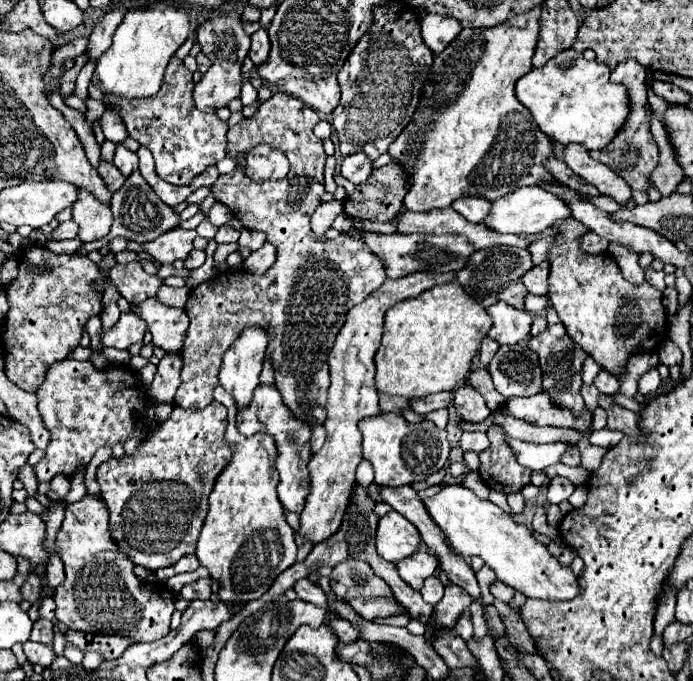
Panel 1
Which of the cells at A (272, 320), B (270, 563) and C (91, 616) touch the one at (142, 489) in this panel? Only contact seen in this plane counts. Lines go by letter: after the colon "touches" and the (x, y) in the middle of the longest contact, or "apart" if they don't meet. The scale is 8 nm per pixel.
A: touches (193, 410)
B: touches (214, 483)
C: touches (111, 533)

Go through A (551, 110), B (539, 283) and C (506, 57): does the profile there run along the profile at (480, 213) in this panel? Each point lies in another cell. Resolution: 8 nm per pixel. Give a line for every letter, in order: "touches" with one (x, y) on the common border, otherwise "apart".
A: apart
B: apart
C: touches (471, 197)

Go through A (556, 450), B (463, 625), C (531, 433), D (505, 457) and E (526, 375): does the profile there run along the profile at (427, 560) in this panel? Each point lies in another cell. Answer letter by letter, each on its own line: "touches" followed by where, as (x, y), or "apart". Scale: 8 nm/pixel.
A: apart
B: apart
C: apart
D: apart
E: apart

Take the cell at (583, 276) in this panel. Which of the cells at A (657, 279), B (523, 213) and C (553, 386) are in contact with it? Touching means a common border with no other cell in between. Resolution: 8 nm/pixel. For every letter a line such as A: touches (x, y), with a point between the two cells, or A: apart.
A: touches (653, 286)
B: touches (562, 220)
C: touches (567, 331)

